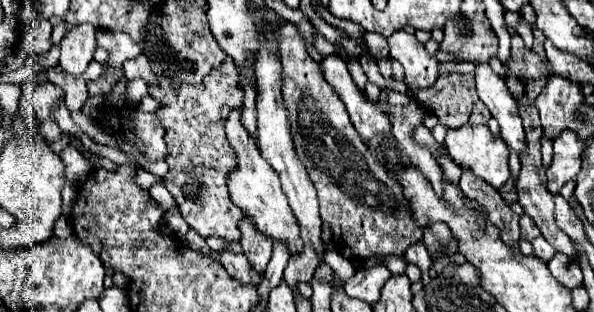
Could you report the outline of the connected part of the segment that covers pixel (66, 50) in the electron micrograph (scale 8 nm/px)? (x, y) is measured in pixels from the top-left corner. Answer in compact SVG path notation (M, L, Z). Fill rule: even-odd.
M94 25L72 27L60 41L60 47L62 47L60 61L58 61L60 67L66 73L70 73L72 77L82 75L98 47L96 45L96 27Z

